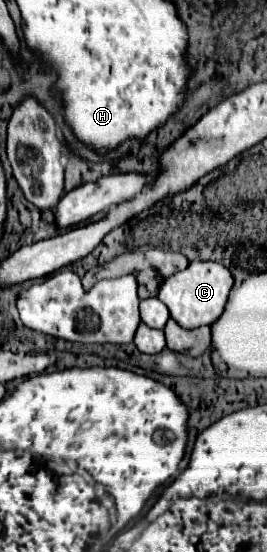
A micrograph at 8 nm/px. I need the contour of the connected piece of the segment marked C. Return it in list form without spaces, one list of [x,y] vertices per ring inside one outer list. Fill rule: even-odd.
[[[192,261],[186,269],[174,273],[162,283],[158,299],[166,303],[172,319],[176,319],[178,325],[186,329],[194,329],[200,325],[212,325],[222,315],[232,285],[234,285],[234,277],[230,269],[226,269],[222,263]]]

